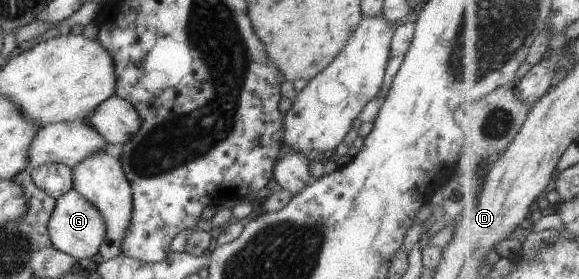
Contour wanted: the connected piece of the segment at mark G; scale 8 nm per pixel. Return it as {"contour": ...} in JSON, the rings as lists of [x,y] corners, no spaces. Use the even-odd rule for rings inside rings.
{"contour":[[[71,188],[56,198],[47,223],[47,232],[52,247],[78,261],[80,258],[89,258],[97,254],[99,245],[103,242],[105,223],[97,208]]]}

